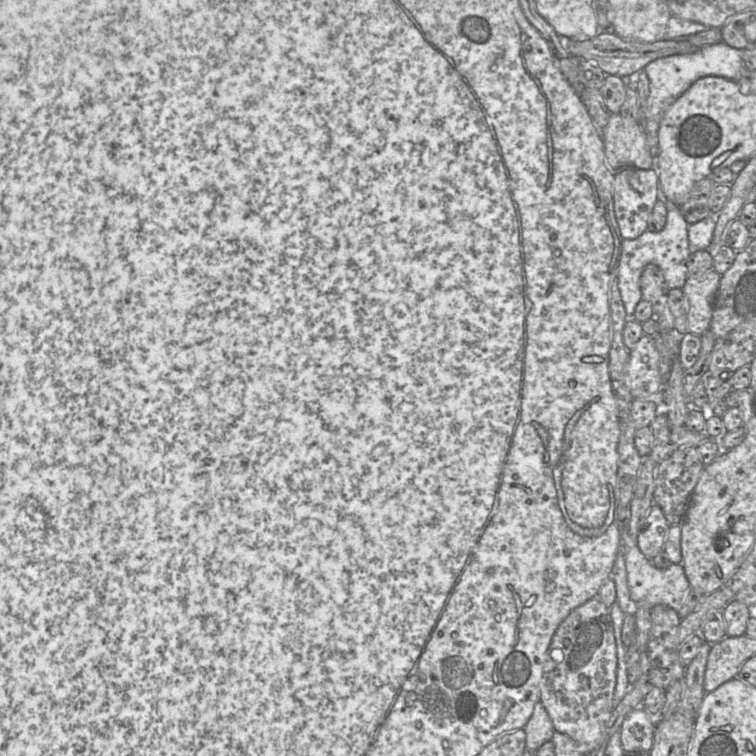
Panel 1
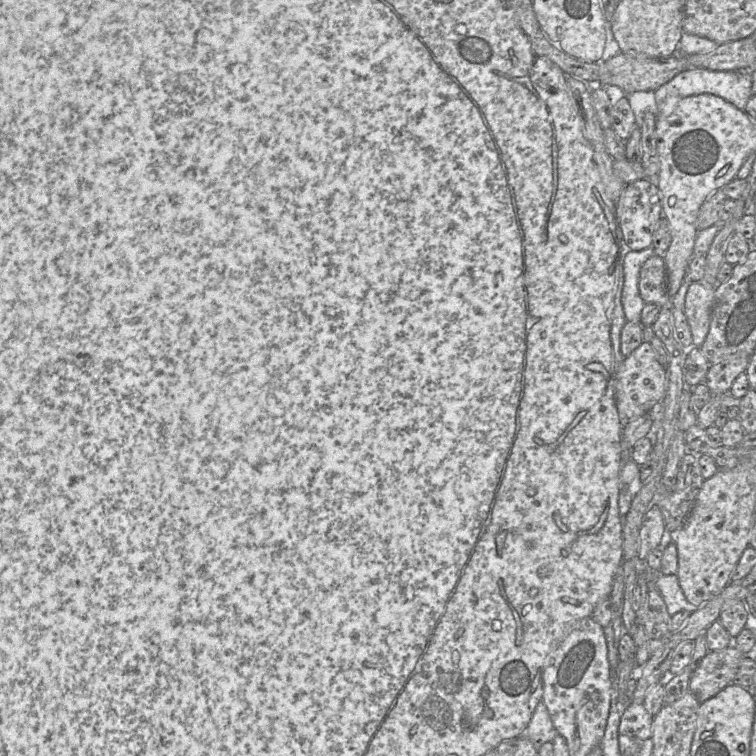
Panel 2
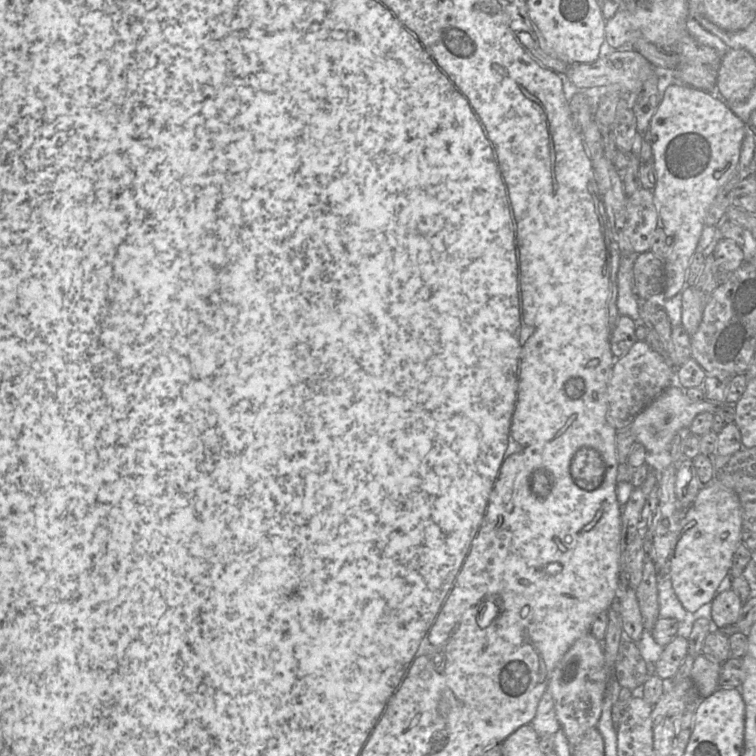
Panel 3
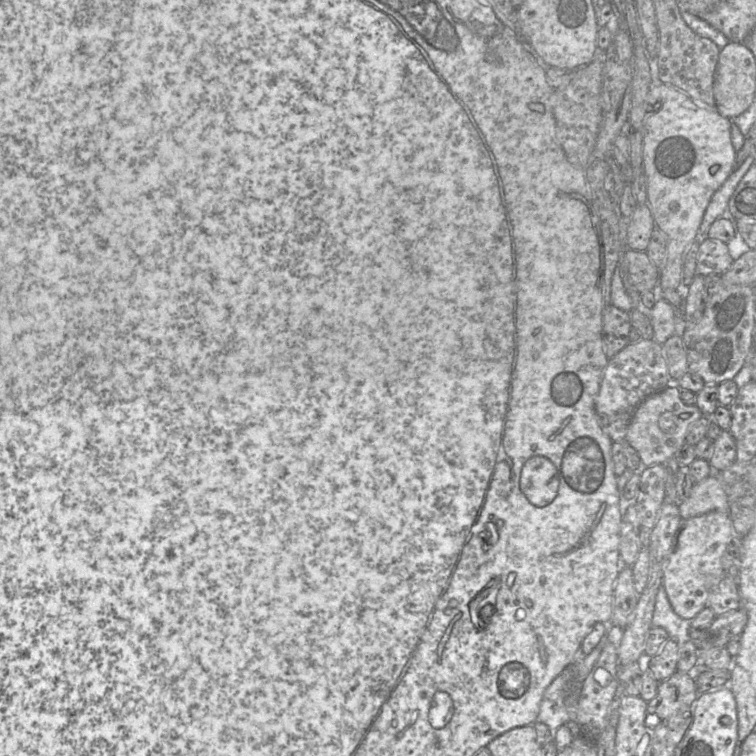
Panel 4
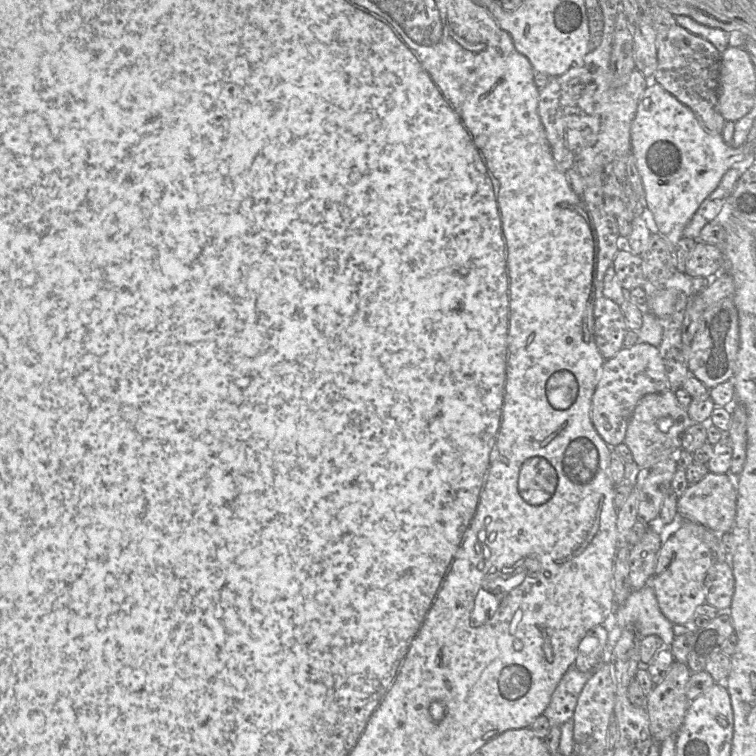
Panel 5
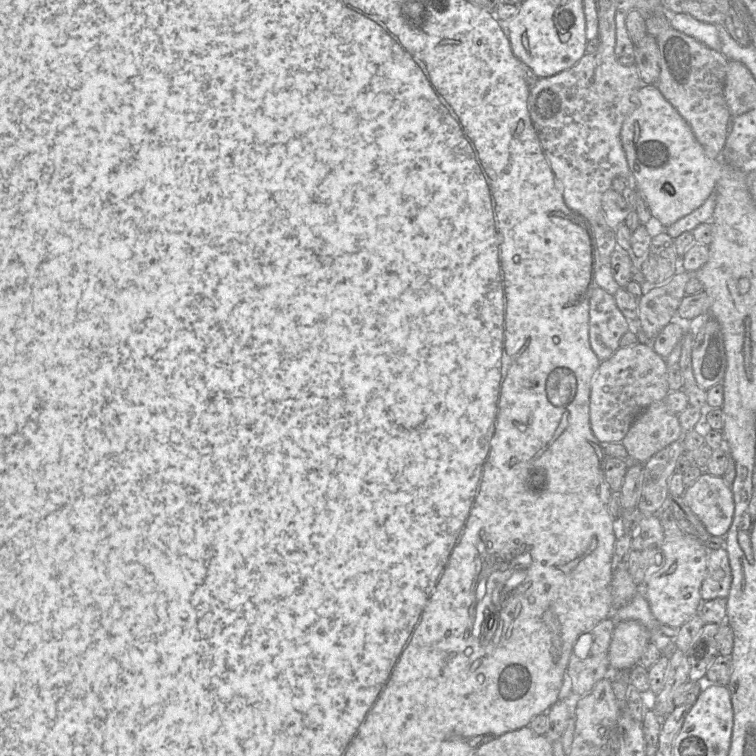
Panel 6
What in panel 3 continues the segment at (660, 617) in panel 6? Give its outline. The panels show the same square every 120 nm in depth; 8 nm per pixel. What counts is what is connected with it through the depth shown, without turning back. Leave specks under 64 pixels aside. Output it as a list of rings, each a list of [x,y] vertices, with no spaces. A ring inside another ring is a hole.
[[[711,480],[704,484],[693,504],[684,512],[683,527],[680,530],[669,559],[669,579],[673,589],[689,612],[695,612],[705,604],[712,603],[725,577],[730,576],[733,554],[742,542],[742,508],[738,495],[722,483]]]

